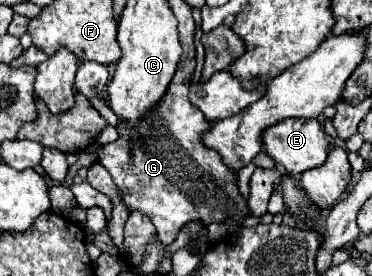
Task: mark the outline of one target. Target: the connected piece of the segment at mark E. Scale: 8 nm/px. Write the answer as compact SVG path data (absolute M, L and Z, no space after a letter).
M286 119L276 125L270 125L262 133L262 149L274 159L276 165L284 165L282 169L296 177L306 169L318 167L326 161L328 153L328 141L326 133L322 129L322 123L318 119Z

